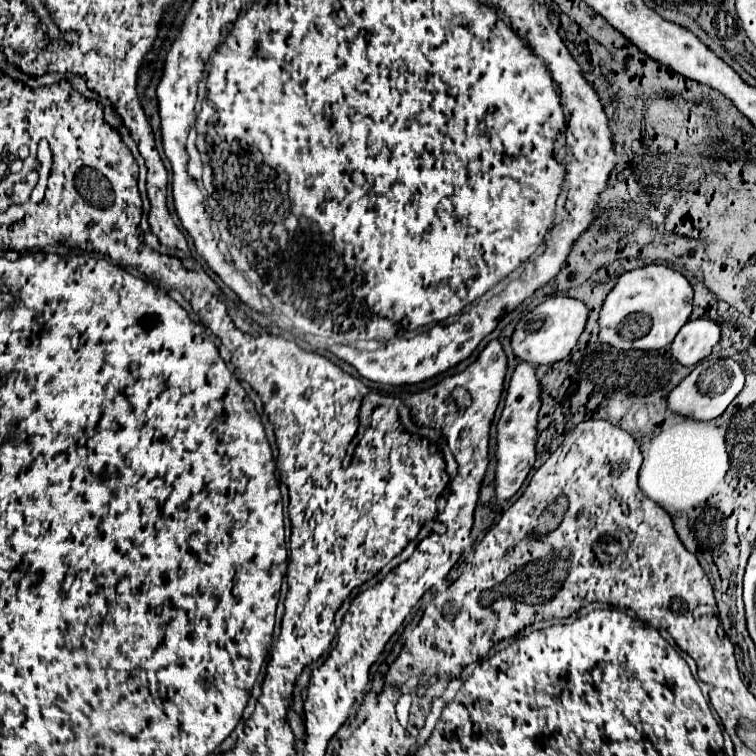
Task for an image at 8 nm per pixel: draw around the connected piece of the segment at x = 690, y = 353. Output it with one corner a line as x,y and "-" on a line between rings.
688,320
670,344
672,356
682,366
694,366
706,358
720,340
720,326
712,320

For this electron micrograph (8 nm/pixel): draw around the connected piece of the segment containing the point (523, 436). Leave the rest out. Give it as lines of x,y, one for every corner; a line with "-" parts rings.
520,362
512,374
510,386
506,390
506,402
502,416
496,426
496,498
504,502
512,498
522,482
526,480
530,468
536,460
536,418
540,410
540,384
534,376
536,366

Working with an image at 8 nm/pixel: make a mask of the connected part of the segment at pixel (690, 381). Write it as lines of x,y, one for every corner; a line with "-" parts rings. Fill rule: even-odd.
710,358
702,360
668,396
668,410
692,418
692,420
714,420
718,418
730,402
740,394
744,386
744,370
732,358
-
700,374
704,374
700,378
-
704,380
704,382
702,382

